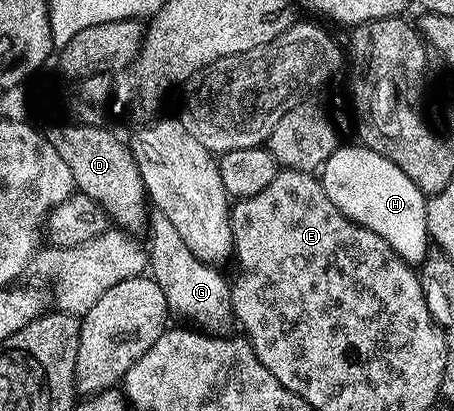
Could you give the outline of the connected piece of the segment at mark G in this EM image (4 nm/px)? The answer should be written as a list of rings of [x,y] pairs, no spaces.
[[[154,209],[149,212],[149,231],[148,271],[167,298],[169,310],[175,316],[183,315],[194,322],[191,324],[201,325],[206,329],[218,329],[214,327],[222,327],[226,322],[231,322],[230,283],[227,276],[225,279],[218,272],[221,270],[217,266],[200,261],[200,257],[196,257],[196,253],[192,253],[192,249],[184,245],[180,232],[172,226],[172,221],[168,221],[168,217],[164,217],[162,211]]]

